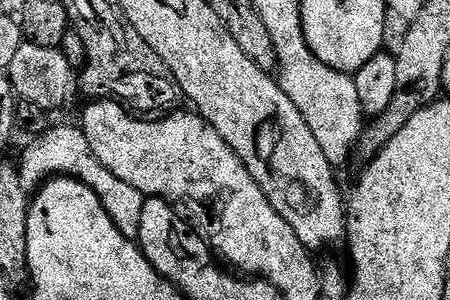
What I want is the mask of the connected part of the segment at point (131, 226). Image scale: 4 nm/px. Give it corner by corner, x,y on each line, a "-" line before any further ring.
55,124
49,128
46,133
35,136
30,146
22,153
22,165
17,166
18,178
21,179
23,187
27,191
37,191
42,188
43,184
55,177
75,177
80,183
92,187
104,203
104,211
116,223
120,235
134,239
137,238
140,231
140,215
144,211
146,198
136,187
124,183
124,179
116,179
96,155
92,155
92,147
88,147
88,139
83,135
81,128
74,125

